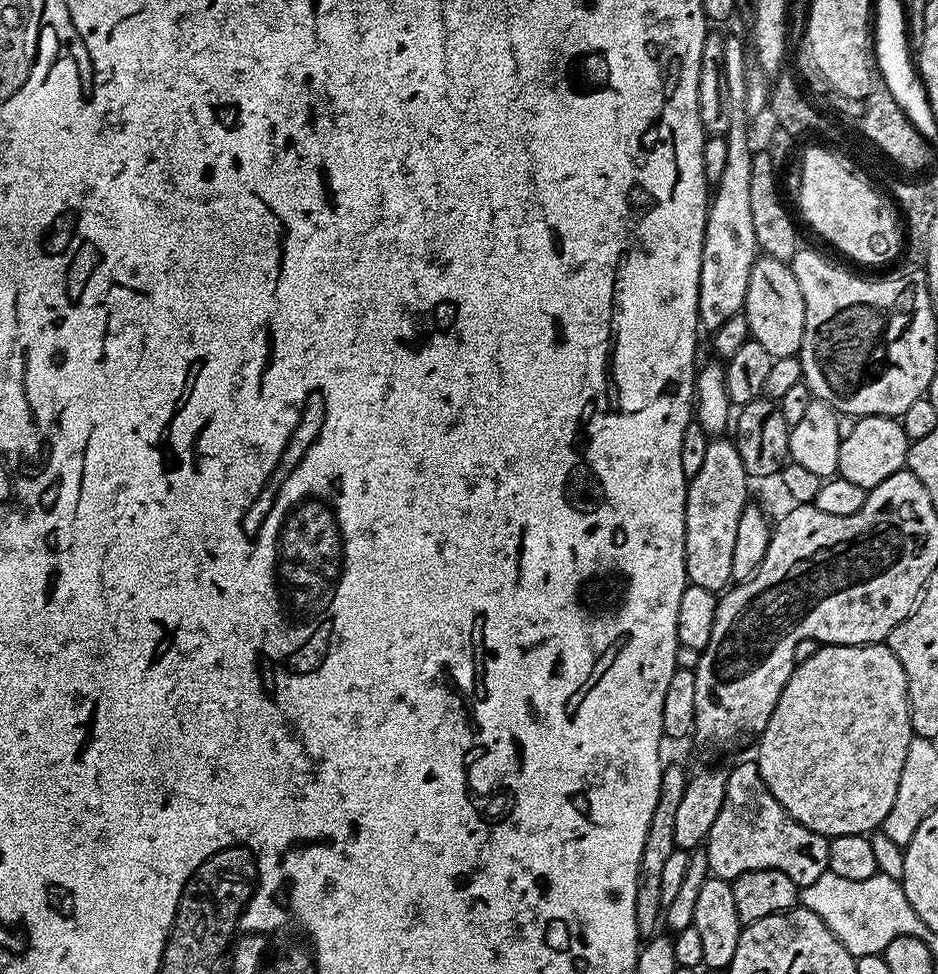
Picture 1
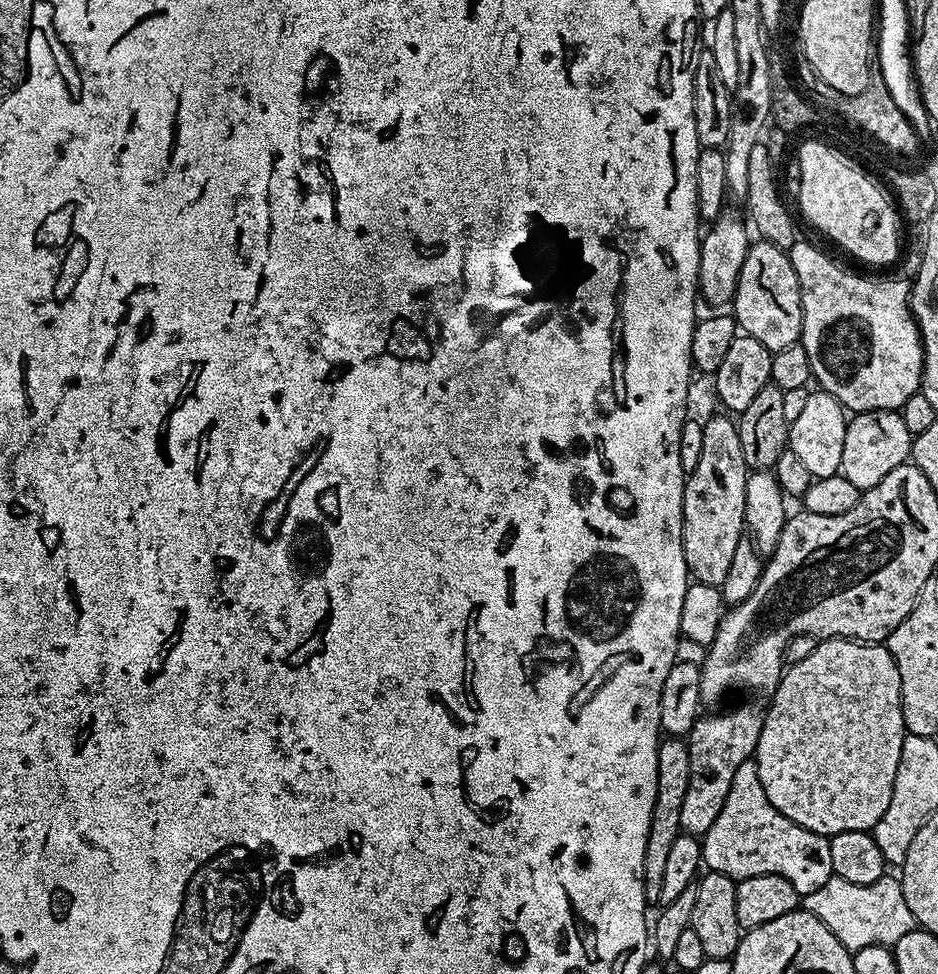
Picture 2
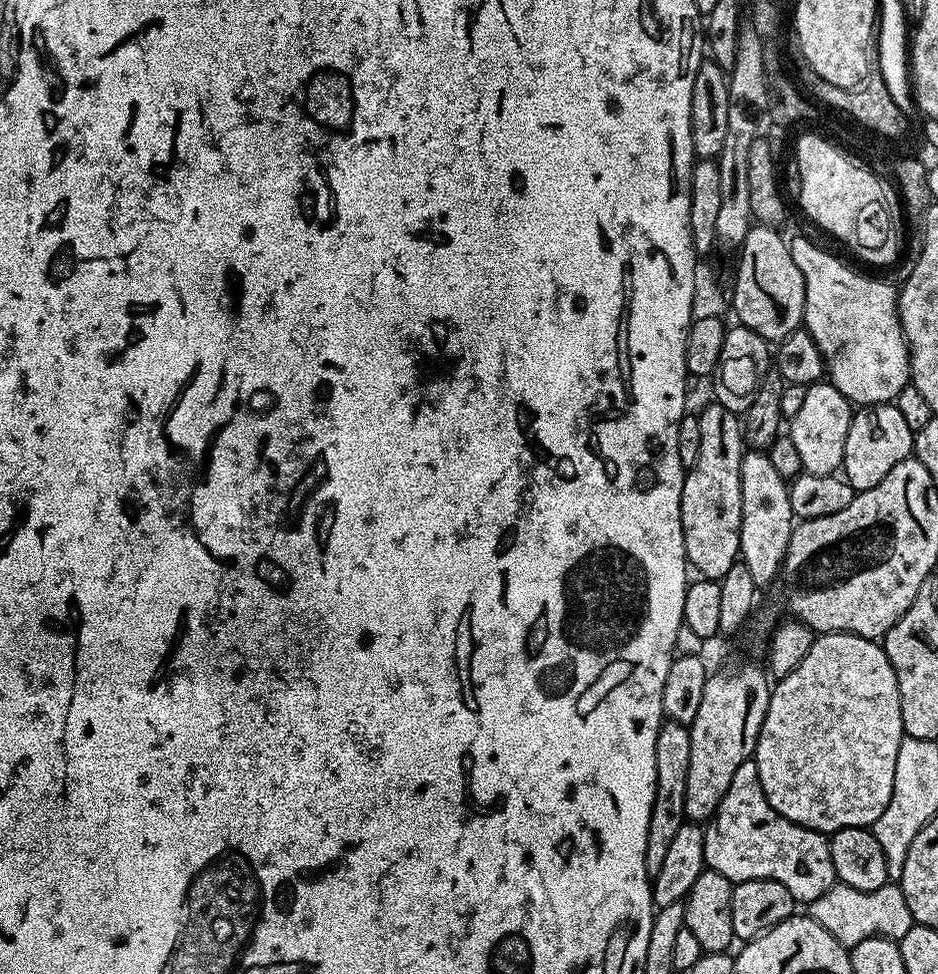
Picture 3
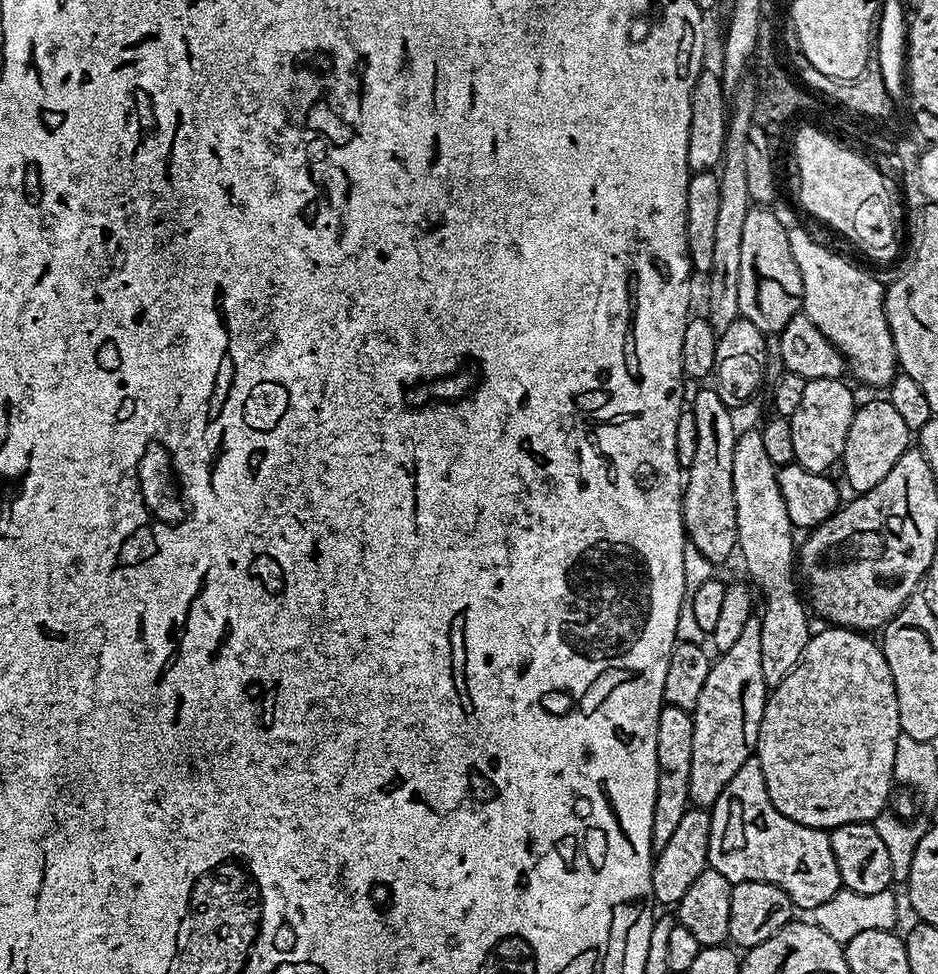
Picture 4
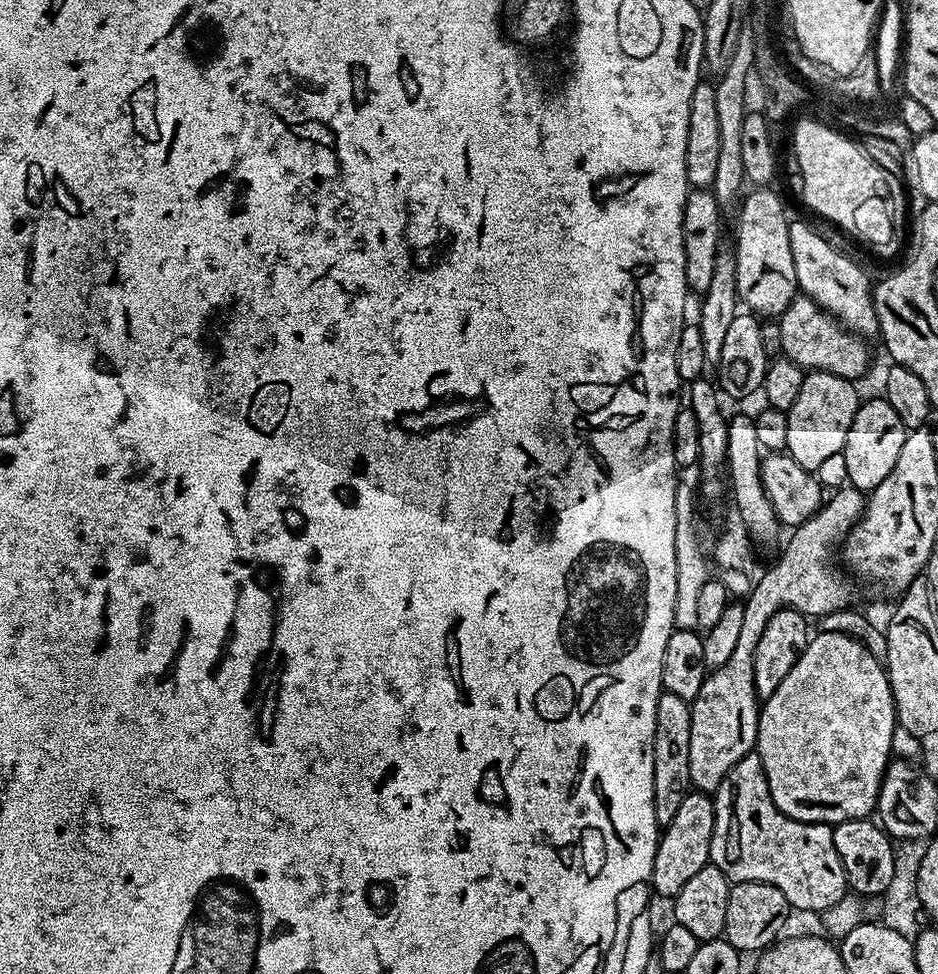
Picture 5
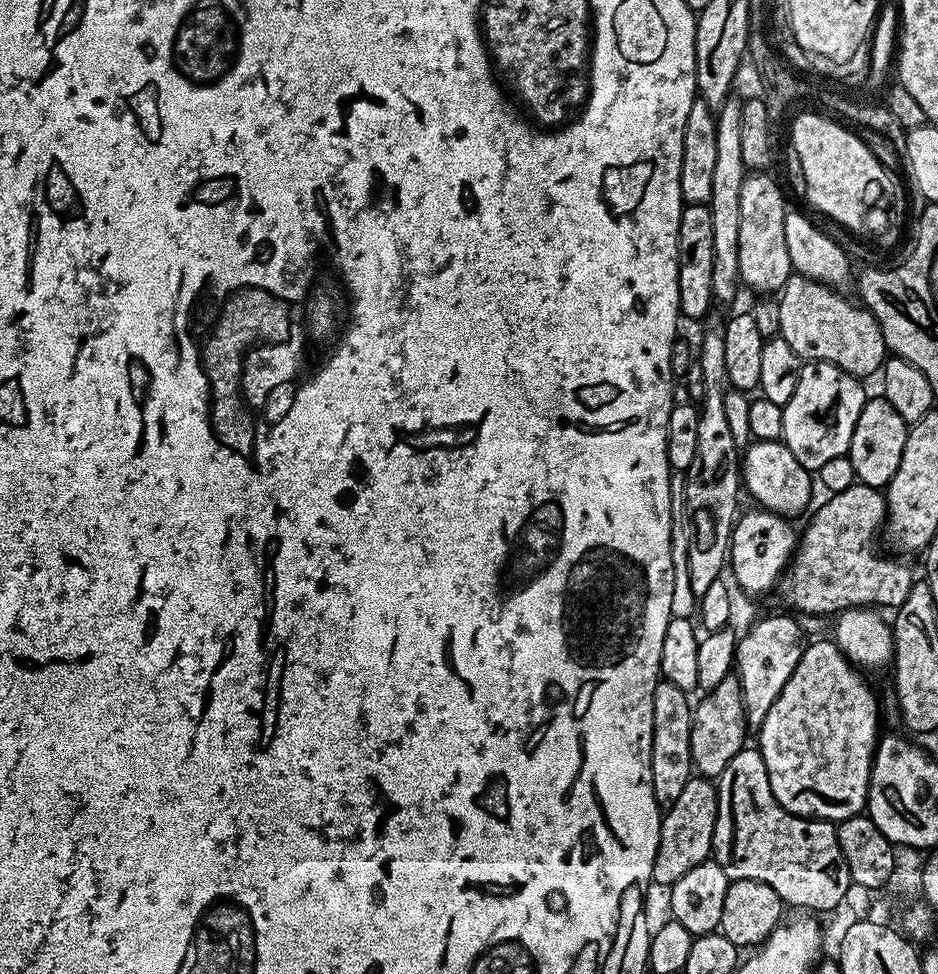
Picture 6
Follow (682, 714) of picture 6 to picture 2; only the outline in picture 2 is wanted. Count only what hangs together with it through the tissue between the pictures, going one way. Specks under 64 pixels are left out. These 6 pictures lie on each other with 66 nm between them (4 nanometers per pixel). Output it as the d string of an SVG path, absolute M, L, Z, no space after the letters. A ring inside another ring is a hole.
M680 738L661 739L658 750L658 782L654 794L654 810L650 814L650 830L646 838L646 854L642 862L645 901L659 901L666 857L674 846L674 838L682 834L680 817L682 801L686 799L686 786L690 786L690 754L687 743Z

